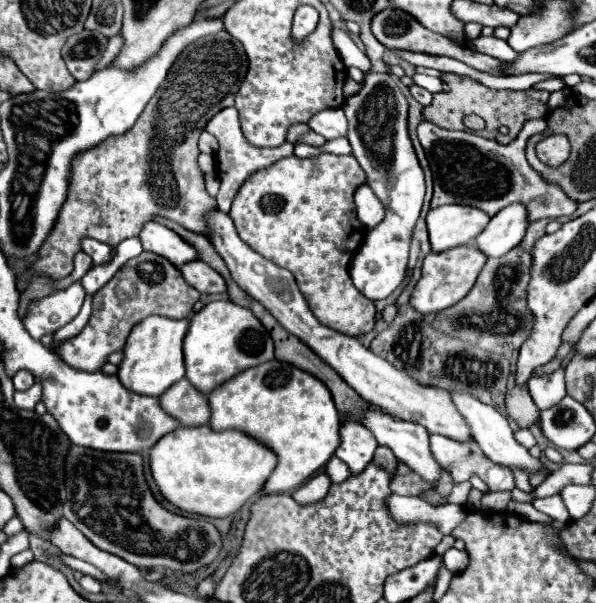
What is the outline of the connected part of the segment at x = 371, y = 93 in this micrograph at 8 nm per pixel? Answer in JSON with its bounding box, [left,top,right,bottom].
[342,73,424,299]

